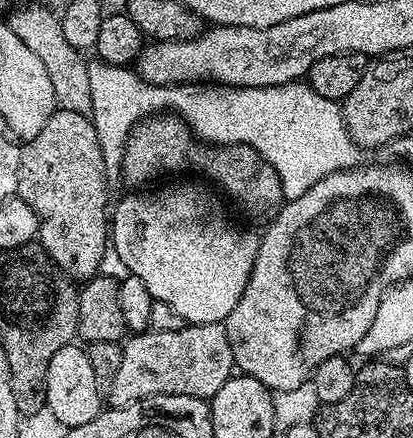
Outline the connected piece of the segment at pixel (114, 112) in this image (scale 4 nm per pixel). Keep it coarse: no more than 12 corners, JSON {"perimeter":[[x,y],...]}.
{"perimeter":[[88,62],[112,180],[128,135],[175,112],[201,143],[249,146],[285,199],[362,162],[341,103],[281,86],[151,86]]}

